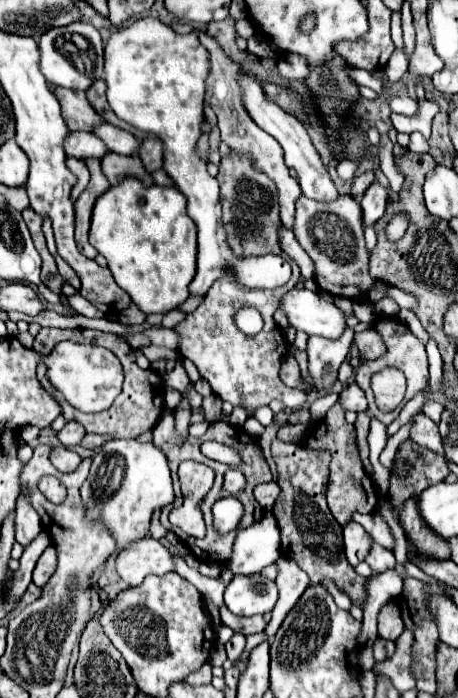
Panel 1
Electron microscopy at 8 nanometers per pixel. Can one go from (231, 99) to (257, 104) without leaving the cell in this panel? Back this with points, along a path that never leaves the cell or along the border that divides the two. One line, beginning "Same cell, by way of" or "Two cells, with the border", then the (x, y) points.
Two cells, with the border (242, 72), (240, 86), (245, 109), (247, 109), (248, 114), (261, 129), (264, 129), (279, 142), (284, 153), (285, 165), (290, 169)

